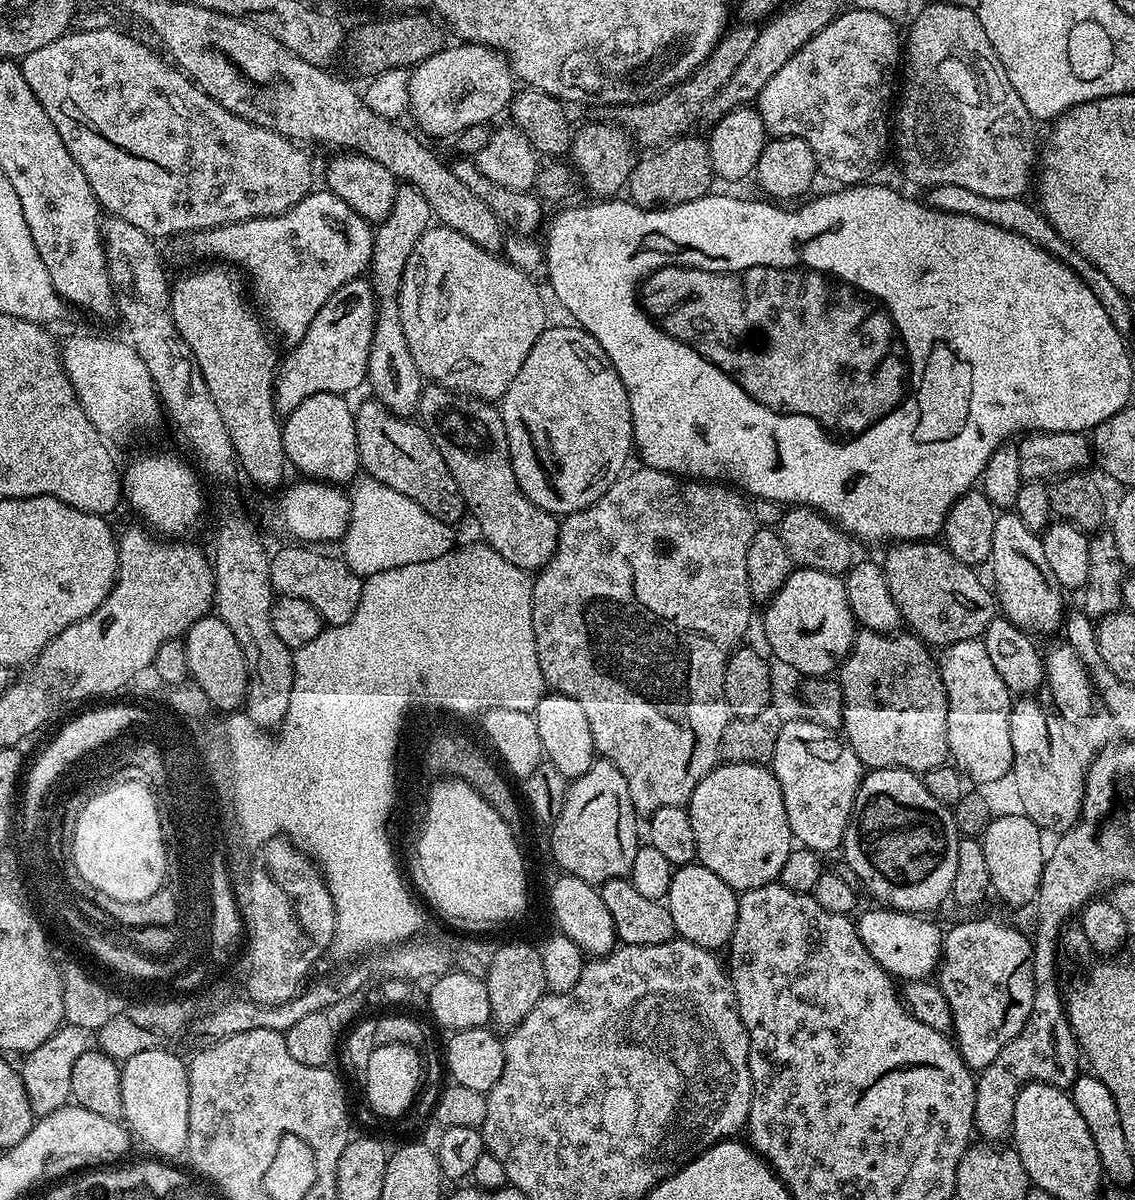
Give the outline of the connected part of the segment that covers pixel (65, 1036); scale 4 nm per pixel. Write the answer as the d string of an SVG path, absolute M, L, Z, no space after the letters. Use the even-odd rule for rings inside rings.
M67 1023L61 1025L42 1046L36 1047L23 1057L24 1064L20 1066L20 1073L35 1115L48 1115L69 1103L72 1095L74 1063L77 1062L79 1055L93 1051L97 1044L98 1034L95 1029Z

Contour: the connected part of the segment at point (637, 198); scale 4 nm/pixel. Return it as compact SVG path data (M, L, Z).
M692 135L679 136L678 139L672 140L664 147L649 151L645 155L648 156L645 160L644 157L637 159L626 185L627 199L638 205L639 208L673 208L682 202L694 202L694 198L709 195L713 191L714 173L710 162L710 154L708 153L708 141L701 137L699 140L698 137Z

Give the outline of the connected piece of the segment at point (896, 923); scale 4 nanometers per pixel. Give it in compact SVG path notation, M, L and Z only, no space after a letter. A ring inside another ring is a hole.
M887 906L872 907L876 908L869 912L861 911L860 920L855 921L858 938L862 938L862 946L870 950L870 958L874 958L874 962L878 962L878 966L886 969L888 975L897 981L929 979L940 967L940 953L944 951L942 928L932 918L914 912L898 912Z

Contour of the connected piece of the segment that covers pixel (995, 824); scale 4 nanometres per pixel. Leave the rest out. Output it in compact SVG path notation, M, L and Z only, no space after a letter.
M1023 814L1015 815L997 815L988 823L988 829L982 837L984 843L982 862L988 871L988 883L993 893L997 892L1010 904L1031 905L1040 888L1046 859L1046 844L1044 848L1044 840L1040 837L1041 825L1035 824L1030 817Z

